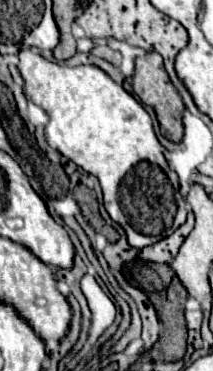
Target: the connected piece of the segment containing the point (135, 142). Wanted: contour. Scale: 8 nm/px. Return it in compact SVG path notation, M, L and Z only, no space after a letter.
M22 49L18 57L20 57L18 69L20 75L24 77L26 95L50 115L50 123L46 125L48 145L60 151L66 159L80 165L84 171L100 179L104 193L104 207L110 213L110 217L126 231L130 247L142 249L146 245L154 245L172 233L172 225L177 229L184 224L187 211L185 200L179 193L178 175L174 171L176 175L176 183L174 183L176 199L174 199L174 189L168 181L166 171L160 165L164 161L164 147L160 145L152 129L152 119L146 113L146 109L128 91L124 91L122 85L114 83L114 79L96 65L78 65L78 67L58 65L30 49Z

